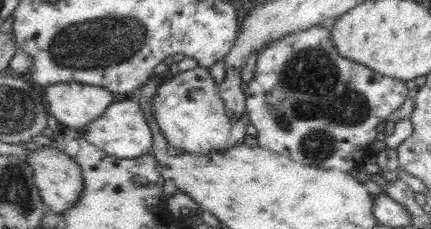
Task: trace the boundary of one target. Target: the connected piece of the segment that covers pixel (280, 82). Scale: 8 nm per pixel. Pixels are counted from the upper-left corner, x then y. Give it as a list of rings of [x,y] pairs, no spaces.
[[[313,27],[270,40],[259,51],[255,73],[245,89],[247,115],[257,130],[257,141],[264,149],[288,155],[294,161],[316,168],[355,171],[373,152],[372,141],[378,125],[387,122],[408,100],[405,81],[388,77],[366,65],[344,58],[332,40],[333,31]]]

